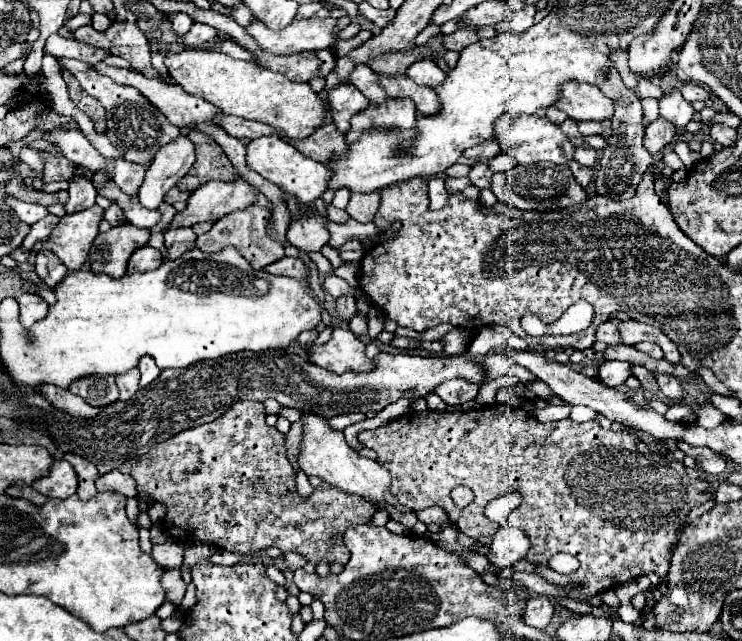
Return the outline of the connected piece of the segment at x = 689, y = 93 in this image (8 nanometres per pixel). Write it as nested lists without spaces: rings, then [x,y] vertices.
[[[684,84],[682,86],[682,96],[684,100],[688,102],[694,102],[694,100],[708,100],[710,98],[710,92],[706,88],[702,88],[700,84]]]

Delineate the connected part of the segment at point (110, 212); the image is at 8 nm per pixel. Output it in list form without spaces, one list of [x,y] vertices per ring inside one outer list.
[[[112,204],[106,212],[104,212],[104,218],[112,224],[112,226],[122,226],[122,224],[126,224],[126,218],[124,218],[124,212],[116,206],[116,204]]]

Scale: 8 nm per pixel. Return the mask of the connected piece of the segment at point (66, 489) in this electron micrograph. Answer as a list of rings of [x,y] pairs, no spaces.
[[[66,460],[54,462],[50,476],[40,478],[32,484],[32,488],[38,490],[40,494],[48,498],[60,498],[60,500],[66,500],[68,496],[72,496],[76,492],[76,486],[78,486],[76,472]]]

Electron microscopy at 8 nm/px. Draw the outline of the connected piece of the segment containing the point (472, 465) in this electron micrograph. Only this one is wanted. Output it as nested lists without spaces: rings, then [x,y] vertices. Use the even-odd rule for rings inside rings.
[[[498,402],[468,412],[408,412],[376,430],[360,432],[358,440],[362,446],[374,450],[378,454],[378,464],[392,474],[390,492],[400,504],[414,512],[428,506],[440,506],[460,532],[486,546],[492,542],[498,528],[496,522],[486,518],[486,504],[492,498],[518,490],[524,500],[514,516],[516,520],[520,518],[520,530],[530,538],[526,560],[536,564],[534,572],[554,586],[564,588],[572,582],[582,582],[582,590],[572,590],[568,594],[568,598],[578,602],[590,600],[612,586],[616,588],[626,580],[650,572],[656,572],[662,578],[668,572],[668,550],[676,540],[678,526],[684,522],[690,508],[712,498],[712,488],[706,480],[688,478],[680,460],[650,452],[636,436],[626,432],[626,428],[614,432],[602,428],[596,420],[584,424],[558,420],[552,422],[550,430],[530,412]],[[456,486],[468,486],[474,492],[474,500],[466,508],[456,508],[450,498],[450,492]],[[558,552],[576,556],[580,568],[572,574],[554,572],[548,566],[548,560]]]

